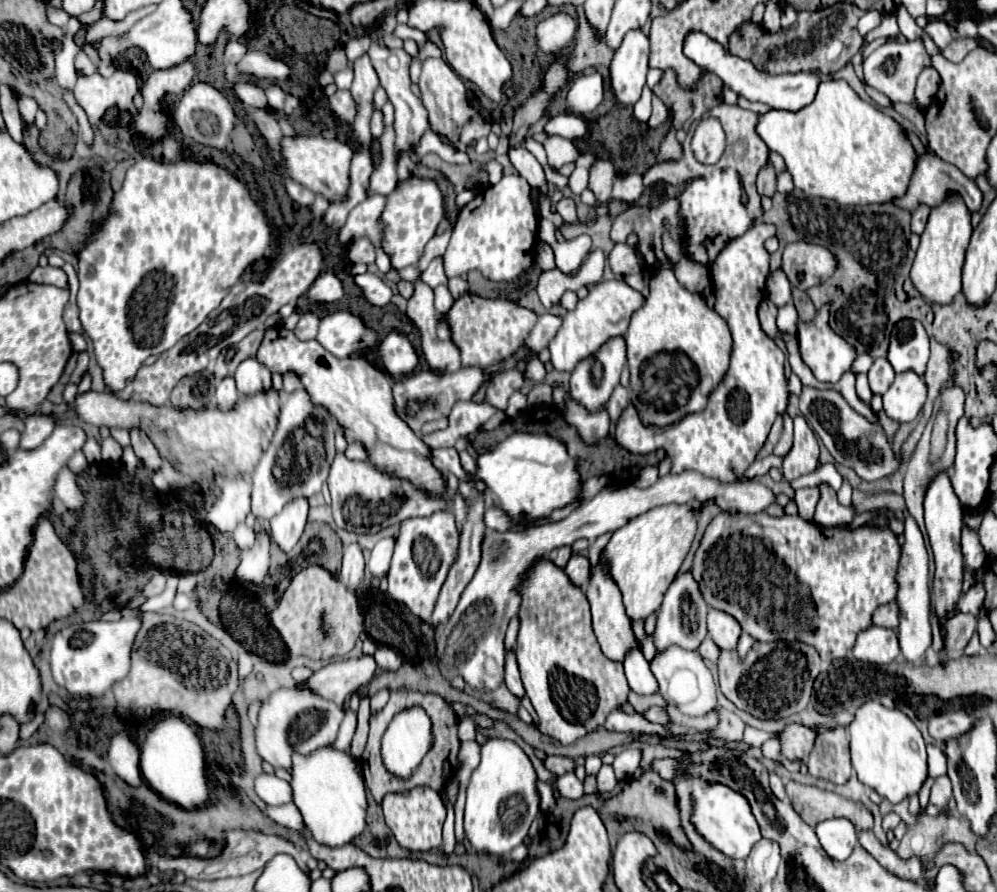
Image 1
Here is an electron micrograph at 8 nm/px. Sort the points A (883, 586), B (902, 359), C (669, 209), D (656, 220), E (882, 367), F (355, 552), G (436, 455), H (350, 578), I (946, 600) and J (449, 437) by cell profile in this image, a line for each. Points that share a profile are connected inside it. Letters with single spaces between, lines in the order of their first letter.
A
B
C D
E
F H
G
I
J

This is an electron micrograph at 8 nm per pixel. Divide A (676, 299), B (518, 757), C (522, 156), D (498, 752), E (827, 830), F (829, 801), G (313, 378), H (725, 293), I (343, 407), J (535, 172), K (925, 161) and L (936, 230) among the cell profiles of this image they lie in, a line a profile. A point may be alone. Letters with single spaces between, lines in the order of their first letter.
A
B D
C J
E
F
G I
H
K
L

